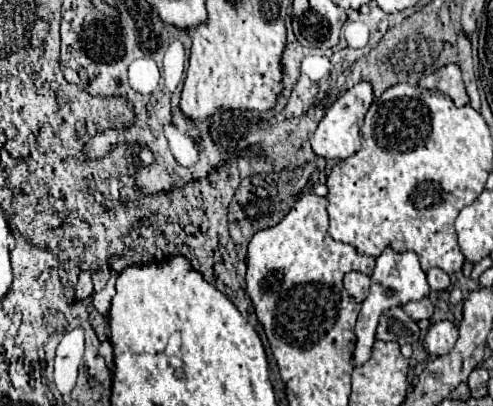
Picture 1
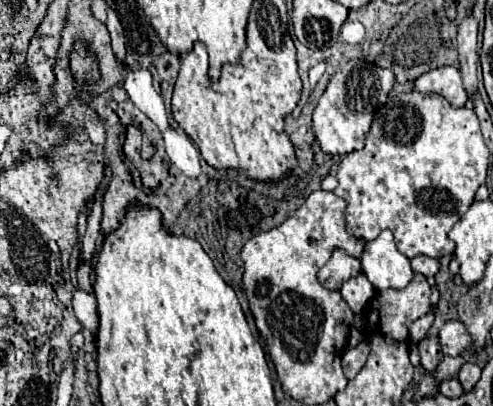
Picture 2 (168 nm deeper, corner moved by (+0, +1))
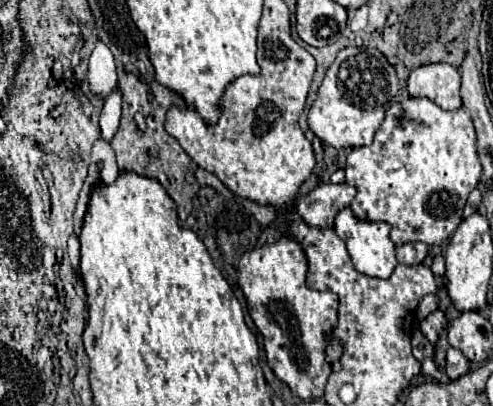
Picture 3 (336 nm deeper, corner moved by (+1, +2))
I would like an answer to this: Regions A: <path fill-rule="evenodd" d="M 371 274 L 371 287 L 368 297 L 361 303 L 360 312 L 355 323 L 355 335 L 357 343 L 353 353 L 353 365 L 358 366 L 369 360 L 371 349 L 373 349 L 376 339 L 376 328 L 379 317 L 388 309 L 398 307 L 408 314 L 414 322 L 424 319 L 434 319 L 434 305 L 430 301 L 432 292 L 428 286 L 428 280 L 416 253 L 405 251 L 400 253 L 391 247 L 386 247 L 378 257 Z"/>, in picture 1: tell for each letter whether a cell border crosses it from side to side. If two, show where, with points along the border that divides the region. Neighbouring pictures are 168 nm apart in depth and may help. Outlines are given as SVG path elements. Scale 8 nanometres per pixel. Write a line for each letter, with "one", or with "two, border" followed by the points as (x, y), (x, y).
A: two, border (431, 295), (429, 294), (419, 300), (410, 300), (399, 305)

